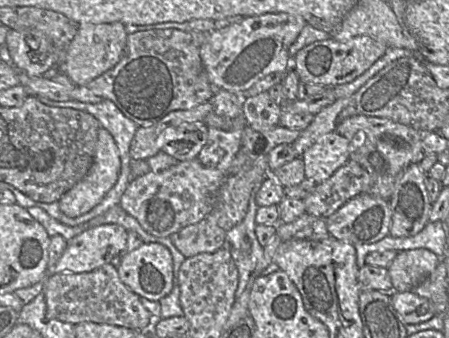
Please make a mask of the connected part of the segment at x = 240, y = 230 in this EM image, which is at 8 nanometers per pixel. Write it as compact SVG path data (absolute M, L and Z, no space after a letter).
M256 186L251 193L248 211L242 222L226 234L226 241L230 244L230 252L238 270L236 298L244 291L263 255L264 247L255 235L255 218L259 208L255 197L259 187Z

